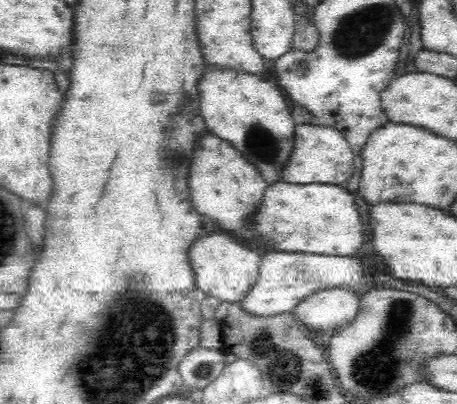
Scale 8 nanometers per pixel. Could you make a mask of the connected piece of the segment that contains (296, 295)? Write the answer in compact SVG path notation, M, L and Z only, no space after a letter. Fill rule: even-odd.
M266 251L261 256L256 281L234 305L240 306L242 312L254 317L272 317L292 312L299 301L316 290L342 286L352 291L371 289L372 282L364 275L362 258L355 256L314 255L312 253L286 253Z

